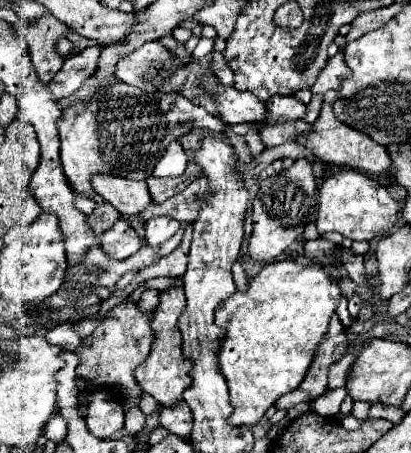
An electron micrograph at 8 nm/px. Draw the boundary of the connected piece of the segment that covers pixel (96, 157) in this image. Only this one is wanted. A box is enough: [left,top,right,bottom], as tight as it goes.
[58,83,200,197]

